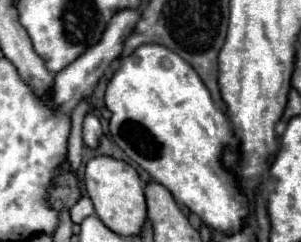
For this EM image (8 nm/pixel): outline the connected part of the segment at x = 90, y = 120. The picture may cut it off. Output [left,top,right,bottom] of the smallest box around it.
[83,112,103,148]

